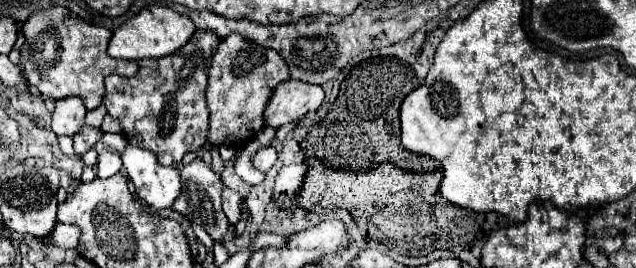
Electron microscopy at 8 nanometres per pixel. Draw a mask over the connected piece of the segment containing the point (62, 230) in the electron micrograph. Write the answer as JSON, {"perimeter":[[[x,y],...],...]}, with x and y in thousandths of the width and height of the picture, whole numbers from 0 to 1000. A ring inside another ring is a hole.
{"perimeter":[[[88,832],[85,862],[79,877],[72,877],[72,892],[66,892],[66,884],[60,884],[60,892],[69,899],[72,914],[85,914],[85,922],[97,922],[97,929],[116,929],[123,914],[123,884],[126,884],[123,847]]]}

